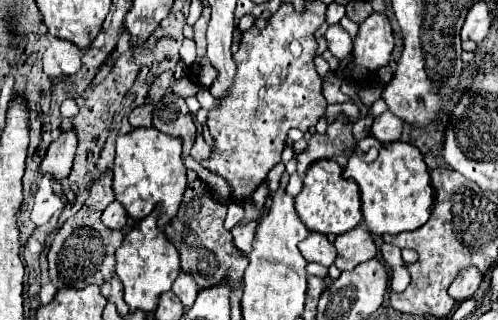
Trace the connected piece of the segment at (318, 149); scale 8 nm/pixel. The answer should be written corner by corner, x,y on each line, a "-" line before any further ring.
340,114
326,130
326,134
314,134
308,142
308,148
300,152
298,158
298,176
304,176
308,166
322,156
326,158
338,158
338,156
350,156
356,148
356,138
352,134
352,122
348,122
346,114

